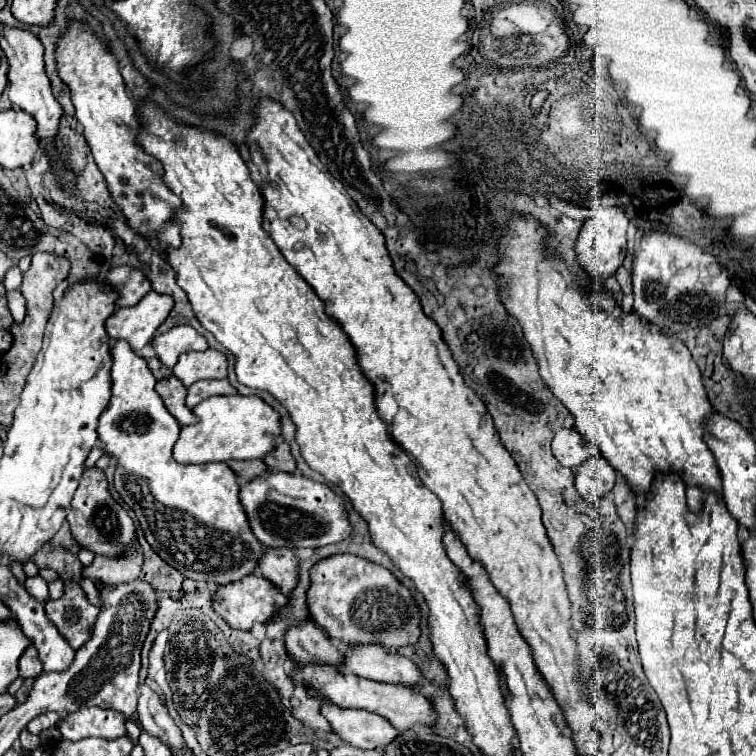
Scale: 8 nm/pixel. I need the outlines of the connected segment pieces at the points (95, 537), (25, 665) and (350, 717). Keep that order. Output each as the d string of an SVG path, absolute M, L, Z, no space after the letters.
M96 466L84 470L84 474L80 478L80 486L72 500L72 510L68 514L68 522L70 522L70 530L76 538L76 542L82 548L92 550L94 554L120 556L122 552L130 550L130 544L134 538L134 522L128 516L128 512L112 498L112 494L108 492L108 480L104 476L104 470L100 470Z
M30 646L20 658L20 678L24 678L24 680L38 678L40 672L42 672L42 662L38 658L38 650L34 646Z
M326 704L322 716L342 740L362 750L384 750L400 734L386 718L368 710Z

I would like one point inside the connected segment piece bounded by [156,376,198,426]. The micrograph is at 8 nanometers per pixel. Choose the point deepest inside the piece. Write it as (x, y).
(173, 393)

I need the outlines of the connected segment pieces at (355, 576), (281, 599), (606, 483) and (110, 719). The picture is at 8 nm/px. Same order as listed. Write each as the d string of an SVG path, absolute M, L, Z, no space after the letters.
M352 554L324 558L312 568L308 606L312 620L324 632L346 644L402 648L416 644L420 638L420 608L414 602L414 594L390 570Z
M250 574L242 582L220 586L220 590L212 600L214 600L214 610L236 630L250 630L254 622L266 624L268 620L274 618L274 614L278 614L284 606L288 606L288 598L278 588L276 588L276 602L274 602L274 584L270 584L260 574Z
M602 456L586 460L576 468L576 490L590 504L598 504L614 488L614 482L616 472Z
M90 708L90 710L78 710L74 714L68 714L58 724L58 730L66 740L82 740L88 736L114 740L126 734L124 722L126 722L124 714L118 714L116 710Z

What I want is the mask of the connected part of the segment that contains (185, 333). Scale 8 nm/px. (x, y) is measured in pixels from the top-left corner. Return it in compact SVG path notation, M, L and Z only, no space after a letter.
M174 326L162 336L156 336L152 340L152 348L156 350L156 356L164 366L174 366L178 362L178 356L190 350L206 350L208 342L202 334L198 334L192 326Z

